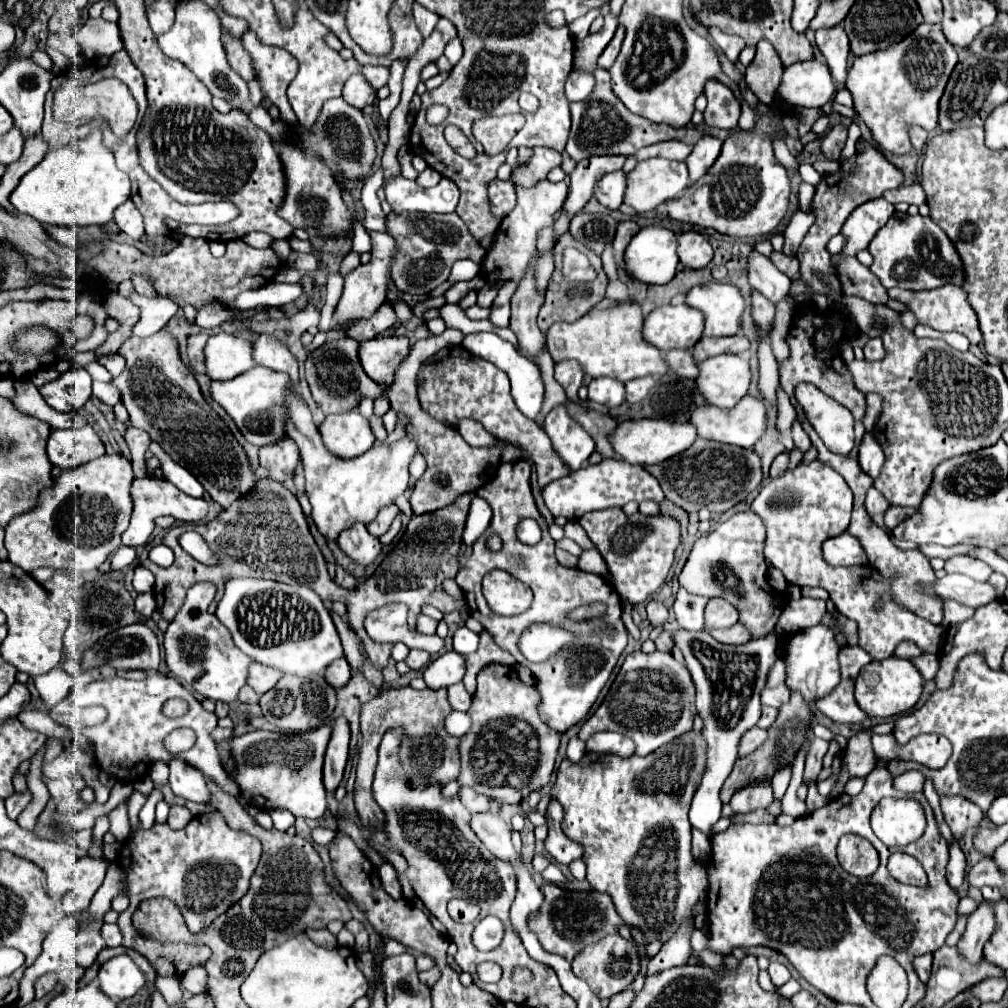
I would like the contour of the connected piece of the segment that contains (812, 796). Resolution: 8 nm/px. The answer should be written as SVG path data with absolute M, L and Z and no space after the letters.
M811 782L807 785L807 787L808 795L805 802L808 808L808 812L813 812L814 810L826 805L830 800L829 797L819 795L816 788L816 782Z

